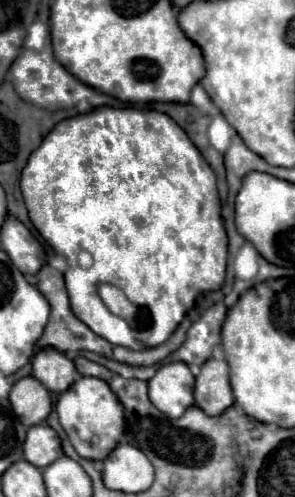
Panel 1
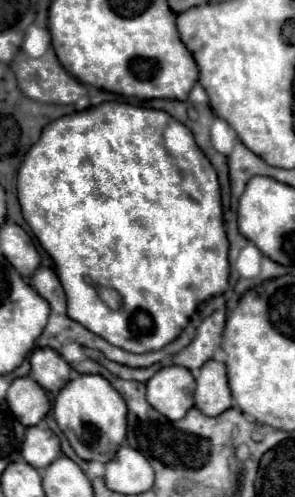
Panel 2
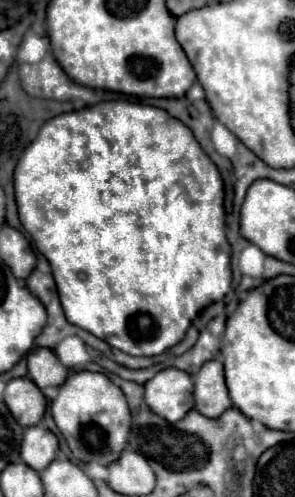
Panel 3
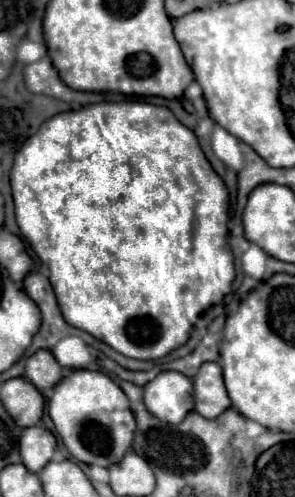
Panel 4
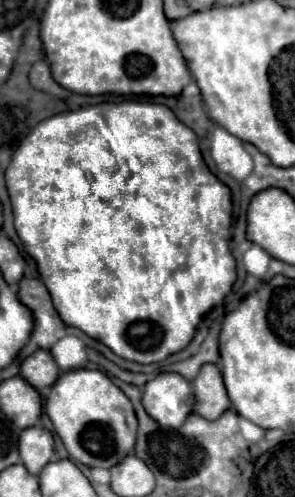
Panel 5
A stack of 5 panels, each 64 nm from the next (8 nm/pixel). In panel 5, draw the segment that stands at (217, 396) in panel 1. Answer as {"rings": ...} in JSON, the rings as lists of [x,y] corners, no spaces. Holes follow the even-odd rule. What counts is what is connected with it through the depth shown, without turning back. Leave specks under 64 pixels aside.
{"rings":[[[204,364],[192,382],[194,386],[194,412],[206,420],[216,420],[230,408],[230,400],[222,382],[222,372],[216,364]]]}

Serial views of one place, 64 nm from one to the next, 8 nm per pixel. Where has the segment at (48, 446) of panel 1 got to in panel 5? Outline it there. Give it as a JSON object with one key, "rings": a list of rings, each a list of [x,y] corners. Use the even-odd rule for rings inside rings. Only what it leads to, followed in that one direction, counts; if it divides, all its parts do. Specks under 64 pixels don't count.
{"rings":[[[40,426],[24,428],[20,434],[20,458],[22,464],[32,474],[40,474],[40,470],[50,462],[54,454],[54,436]]]}

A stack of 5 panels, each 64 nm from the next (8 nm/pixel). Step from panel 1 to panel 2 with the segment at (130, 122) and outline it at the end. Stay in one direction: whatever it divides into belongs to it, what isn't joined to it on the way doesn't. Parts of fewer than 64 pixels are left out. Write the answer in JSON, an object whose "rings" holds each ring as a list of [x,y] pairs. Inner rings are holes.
{"rings":[[[104,102],[100,106],[62,116],[50,126],[44,128],[40,140],[28,150],[24,156],[24,162],[18,170],[18,200],[22,206],[22,214],[40,240],[42,248],[52,256],[56,262],[56,272],[60,276],[60,282],[64,286],[66,298],[68,298],[68,316],[72,320],[84,324],[90,332],[96,336],[108,340],[110,344],[124,348],[128,352],[144,354],[152,350],[160,350],[166,344],[170,344],[188,324],[188,318],[196,312],[196,306],[212,296],[222,294],[228,288],[228,238],[224,236],[224,220],[222,220],[222,202],[220,202],[220,186],[216,178],[216,170],[210,164],[210,160],[202,154],[202,150],[196,146],[192,132],[174,120],[170,114],[162,110],[152,108],[140,108],[132,104],[120,104],[120,102]],[[96,286],[110,286],[116,288],[124,296],[124,308],[114,312],[110,310],[98,296]]]}

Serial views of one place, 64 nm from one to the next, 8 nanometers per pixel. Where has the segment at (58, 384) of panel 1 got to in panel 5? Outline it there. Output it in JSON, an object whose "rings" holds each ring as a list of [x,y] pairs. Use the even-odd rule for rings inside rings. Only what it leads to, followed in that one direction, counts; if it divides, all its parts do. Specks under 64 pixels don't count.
{"rings":[[[38,350],[22,362],[20,376],[28,380],[34,388],[46,388],[58,380],[60,368],[48,350]]]}

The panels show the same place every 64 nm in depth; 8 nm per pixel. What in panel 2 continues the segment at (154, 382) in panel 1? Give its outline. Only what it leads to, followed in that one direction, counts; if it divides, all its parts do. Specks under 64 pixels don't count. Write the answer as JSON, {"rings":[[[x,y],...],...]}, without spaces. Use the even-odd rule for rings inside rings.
{"rings":[[[184,366],[160,368],[146,382],[148,402],[168,420],[180,420],[194,406],[194,378]]]}

